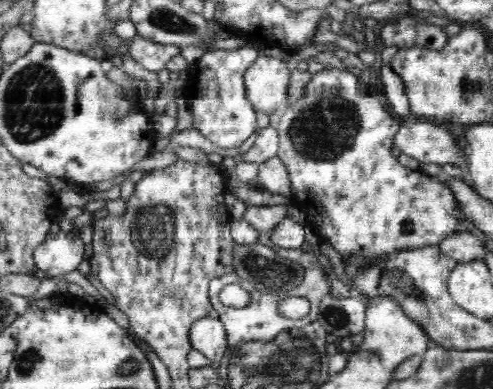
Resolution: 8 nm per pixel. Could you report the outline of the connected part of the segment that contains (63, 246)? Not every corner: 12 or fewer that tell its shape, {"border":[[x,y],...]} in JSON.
{"border":[[50,234],[35,248],[37,269],[60,277],[78,269],[84,244]]}

